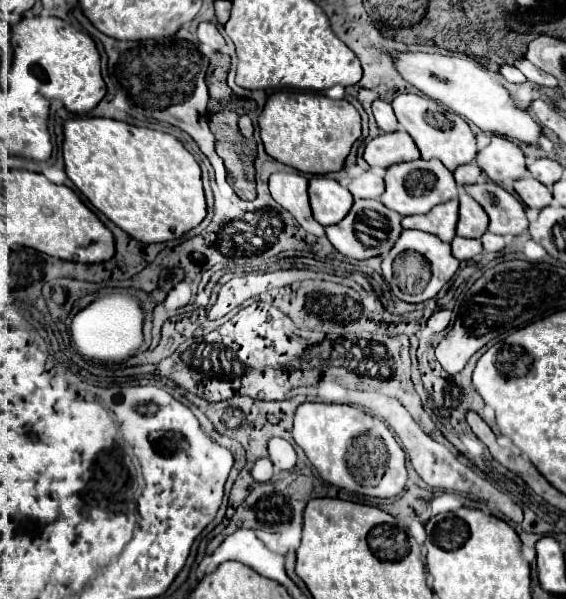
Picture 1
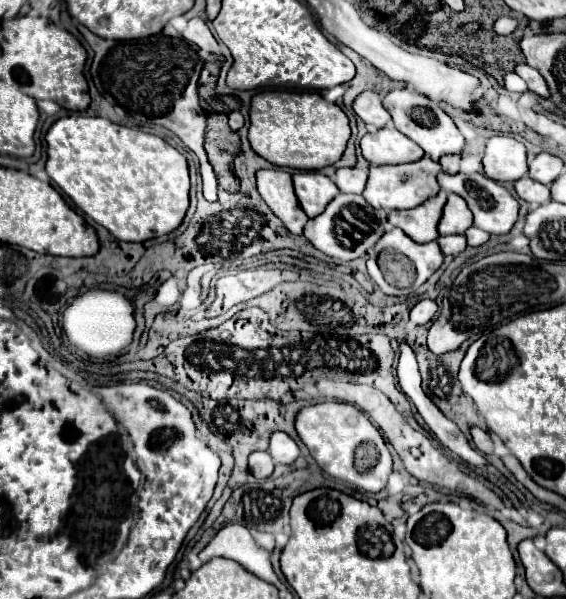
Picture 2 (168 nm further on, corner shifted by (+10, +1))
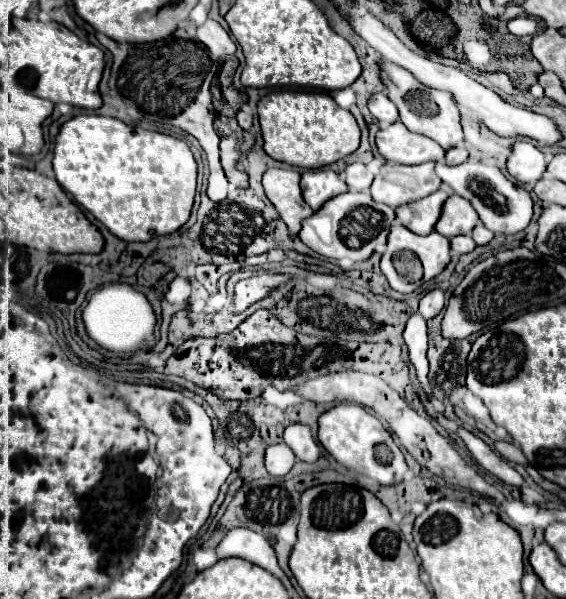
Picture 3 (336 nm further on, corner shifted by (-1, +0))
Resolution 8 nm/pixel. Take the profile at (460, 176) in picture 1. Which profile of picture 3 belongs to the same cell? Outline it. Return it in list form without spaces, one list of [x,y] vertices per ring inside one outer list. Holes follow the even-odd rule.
[[[452,147],[446,151],[448,165],[460,165],[460,163],[464,163],[464,159],[468,159],[468,151],[464,147]]]

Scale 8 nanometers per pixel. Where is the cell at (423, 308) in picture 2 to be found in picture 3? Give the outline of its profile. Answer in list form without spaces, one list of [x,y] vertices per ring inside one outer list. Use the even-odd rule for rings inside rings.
[[[432,289],[420,299],[420,315],[424,319],[436,317],[444,307],[444,291],[442,289]]]

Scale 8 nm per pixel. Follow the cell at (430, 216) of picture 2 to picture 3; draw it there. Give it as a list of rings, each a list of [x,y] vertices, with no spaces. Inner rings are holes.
[[[440,185],[438,191],[422,197],[420,201],[410,201],[406,205],[396,207],[396,219],[398,223],[402,223],[404,227],[408,227],[410,231],[424,235],[428,231],[434,229],[438,217],[440,217],[440,209],[442,203],[452,195],[452,189],[448,185]]]

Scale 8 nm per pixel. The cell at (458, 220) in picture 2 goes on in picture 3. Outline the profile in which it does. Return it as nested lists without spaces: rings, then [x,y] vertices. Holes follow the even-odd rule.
[[[450,195],[442,205],[440,221],[436,223],[434,231],[446,239],[452,239],[456,235],[468,235],[478,221],[478,213],[472,209],[472,205],[468,205],[466,199],[460,195]]]

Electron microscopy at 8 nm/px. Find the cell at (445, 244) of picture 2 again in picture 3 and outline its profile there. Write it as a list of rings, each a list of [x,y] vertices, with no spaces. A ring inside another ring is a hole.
[[[458,235],[458,237],[452,237],[452,239],[450,239],[450,245],[452,245],[452,251],[456,251],[458,255],[470,253],[470,251],[476,247],[476,243],[474,243],[474,239],[472,239],[470,235]]]

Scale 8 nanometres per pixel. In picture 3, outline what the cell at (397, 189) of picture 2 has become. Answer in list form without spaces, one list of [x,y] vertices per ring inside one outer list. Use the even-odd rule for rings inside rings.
[[[386,163],[380,169],[380,175],[374,177],[370,193],[378,203],[390,207],[404,205],[408,201],[426,197],[440,187],[440,177],[434,173],[434,163],[422,165],[398,165]]]

